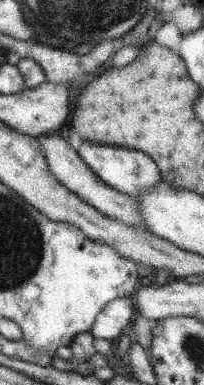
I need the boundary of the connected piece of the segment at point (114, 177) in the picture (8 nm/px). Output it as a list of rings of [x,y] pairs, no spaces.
[[[82,141],[77,154],[82,163],[85,163],[103,184],[125,195],[136,196],[161,181],[156,164],[138,150],[126,150],[114,146],[110,148],[110,146],[94,144],[92,141]]]

